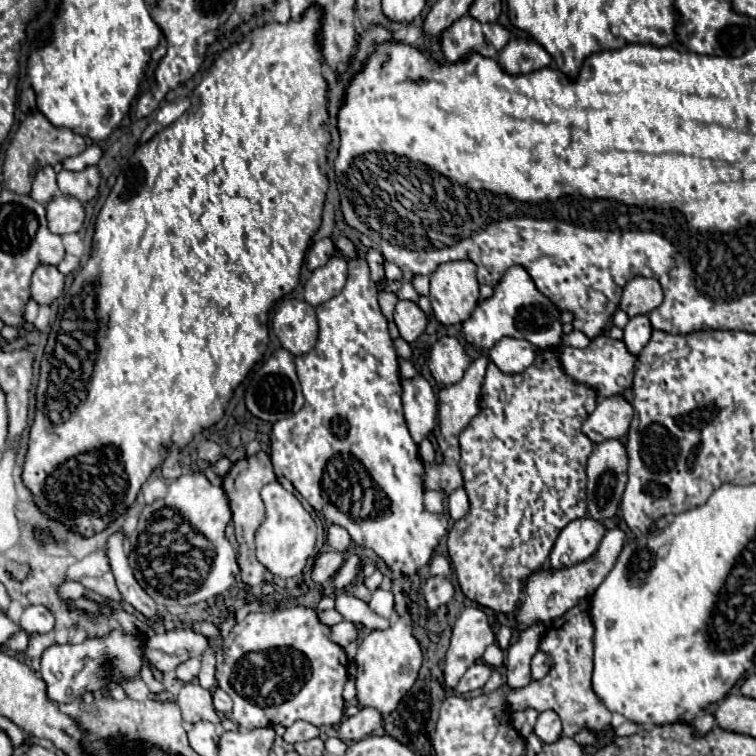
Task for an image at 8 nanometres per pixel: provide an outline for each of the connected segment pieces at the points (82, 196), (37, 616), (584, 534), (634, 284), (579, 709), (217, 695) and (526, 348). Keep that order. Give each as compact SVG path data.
M95 165L85 167L83 171L65 171L65 169L61 169L57 173L57 185L59 185L61 193L73 195L81 203L87 203L97 195L99 169Z
M35 605L35 607L27 607L19 625L29 633L49 633L55 627L55 617L47 607Z
M581 517L567 523L553 545L549 565L553 569L563 569L589 559L597 551L603 535L605 527L595 519Z
M633 277L625 287L619 307L629 315L647 315L663 303L663 289L657 279Z
M589 597L581 599L563 617L553 621L551 629L541 637L539 649L553 659L553 667L543 679L531 681L523 689L509 691L507 693L509 709L511 711L523 711L523 709L529 709L529 707L533 707L537 711L551 709L561 717L562 734L567 737L573 737L581 729L589 729L595 735L609 731L613 715L597 699L597 695L591 689L593 623L591 623L591 617L589 617Z
M215 689L213 691L213 707L215 707L215 711L217 713L223 713L223 715L229 715L231 713L231 709L233 709L233 701L231 701L231 697L223 691L223 689Z
M505 337L489 349L489 359L505 373L521 373L535 359L535 347L525 339Z

